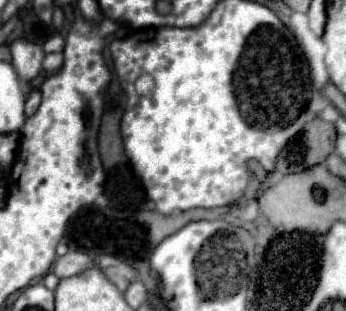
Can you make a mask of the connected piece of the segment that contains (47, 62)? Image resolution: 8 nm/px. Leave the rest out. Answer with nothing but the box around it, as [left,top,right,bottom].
[43,53,63,73]

